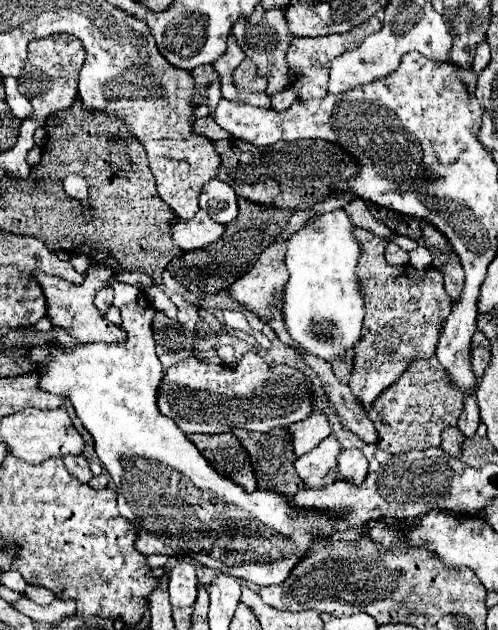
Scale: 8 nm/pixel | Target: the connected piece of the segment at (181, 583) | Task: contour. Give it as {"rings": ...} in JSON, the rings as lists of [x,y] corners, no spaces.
{"rings":[[[181,562],[169,572],[169,596],[175,608],[193,606],[195,596],[197,596],[195,564]]]}

